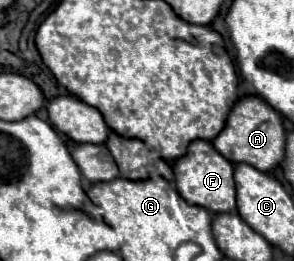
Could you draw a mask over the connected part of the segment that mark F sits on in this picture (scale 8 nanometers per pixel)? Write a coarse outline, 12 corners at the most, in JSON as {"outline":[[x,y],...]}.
{"outline":[[211,141],[175,165],[179,195],[211,213],[235,211],[233,165]]}

